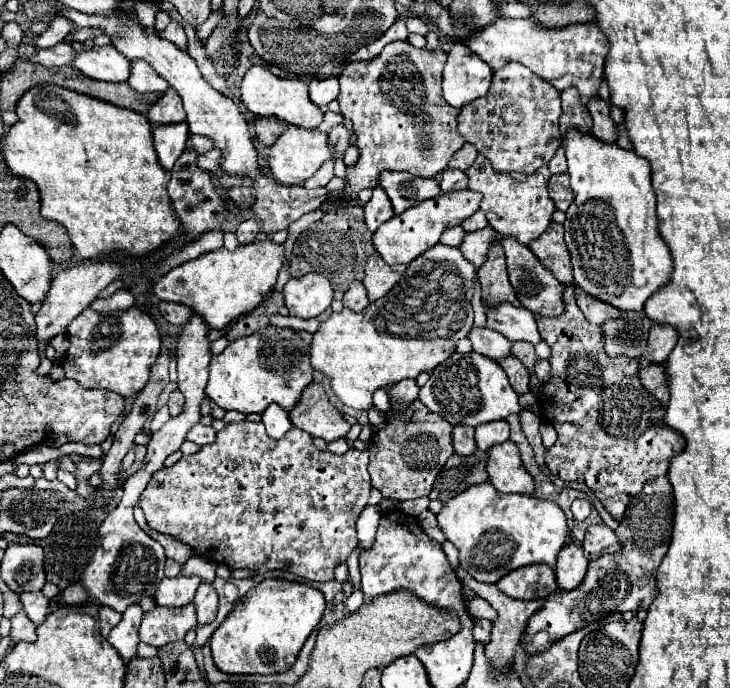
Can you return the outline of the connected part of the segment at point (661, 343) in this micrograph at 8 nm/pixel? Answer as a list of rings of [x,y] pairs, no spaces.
[[[654,324],[650,338],[648,338],[648,352],[644,352],[642,364],[666,362],[666,358],[674,350],[676,342],[678,342],[676,328],[668,326],[668,324]]]

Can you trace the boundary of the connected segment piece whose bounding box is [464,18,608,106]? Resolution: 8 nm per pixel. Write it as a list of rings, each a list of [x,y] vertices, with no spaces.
[[[500,18],[488,28],[468,36],[464,40],[492,70],[506,66],[508,62],[518,62],[530,68],[534,74],[550,82],[556,90],[566,90],[576,86],[582,104],[588,106],[592,98],[598,98],[598,88],[604,78],[604,58],[608,54],[608,38],[600,32],[596,22],[570,24],[562,28],[544,28],[534,18],[514,20]]]

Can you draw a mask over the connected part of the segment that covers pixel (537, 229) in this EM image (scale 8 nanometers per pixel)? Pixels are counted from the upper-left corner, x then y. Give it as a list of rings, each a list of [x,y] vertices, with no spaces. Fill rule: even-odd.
[[[478,156],[472,162],[472,166],[466,170],[466,176],[468,176],[468,190],[484,194],[480,210],[486,214],[490,226],[502,236],[514,236],[516,240],[520,240],[520,244],[530,244],[552,222],[552,212],[556,208],[546,190],[546,184],[550,178],[550,172],[546,166],[530,176],[518,174],[518,172],[504,174],[504,172],[492,170],[490,162],[484,156]]]

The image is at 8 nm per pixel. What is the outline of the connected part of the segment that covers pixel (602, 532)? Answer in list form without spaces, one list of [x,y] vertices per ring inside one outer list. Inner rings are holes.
[[[592,524],[586,530],[582,548],[584,548],[584,556],[588,560],[596,560],[602,554],[614,554],[620,552],[620,542],[614,534],[614,530],[610,530],[606,524]]]

